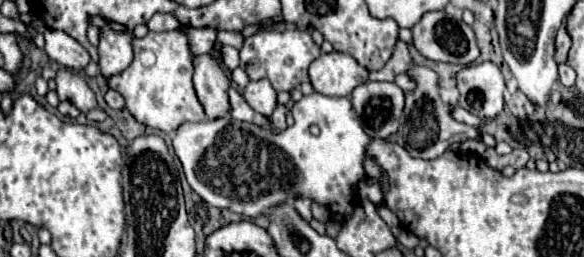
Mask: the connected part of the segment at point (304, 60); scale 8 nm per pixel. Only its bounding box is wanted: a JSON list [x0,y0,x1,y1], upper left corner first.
[239,28,321,92]

